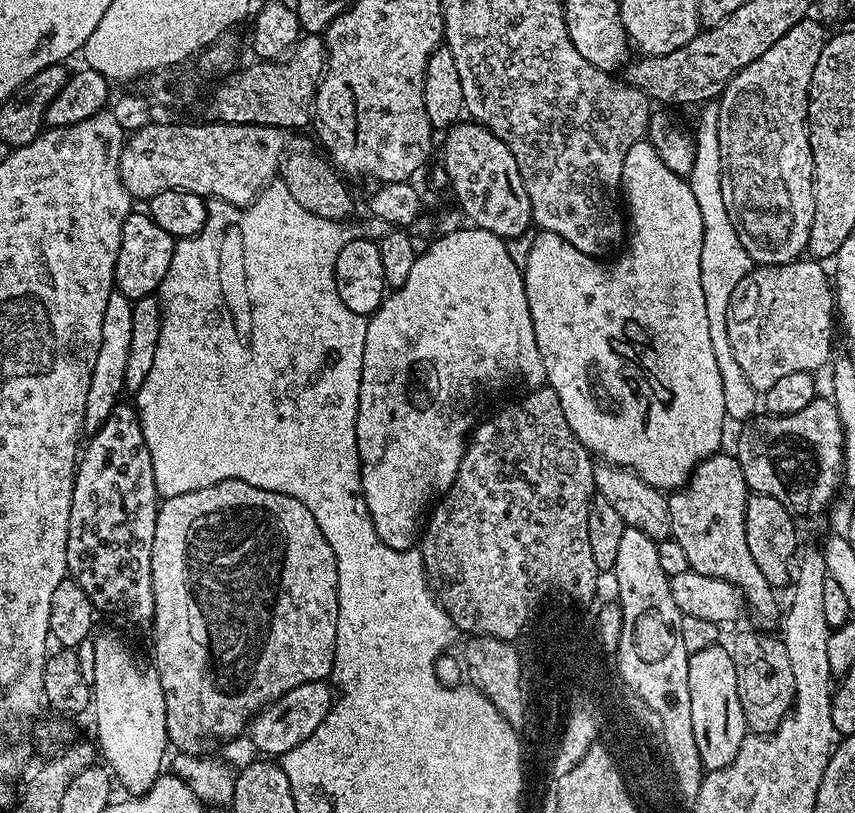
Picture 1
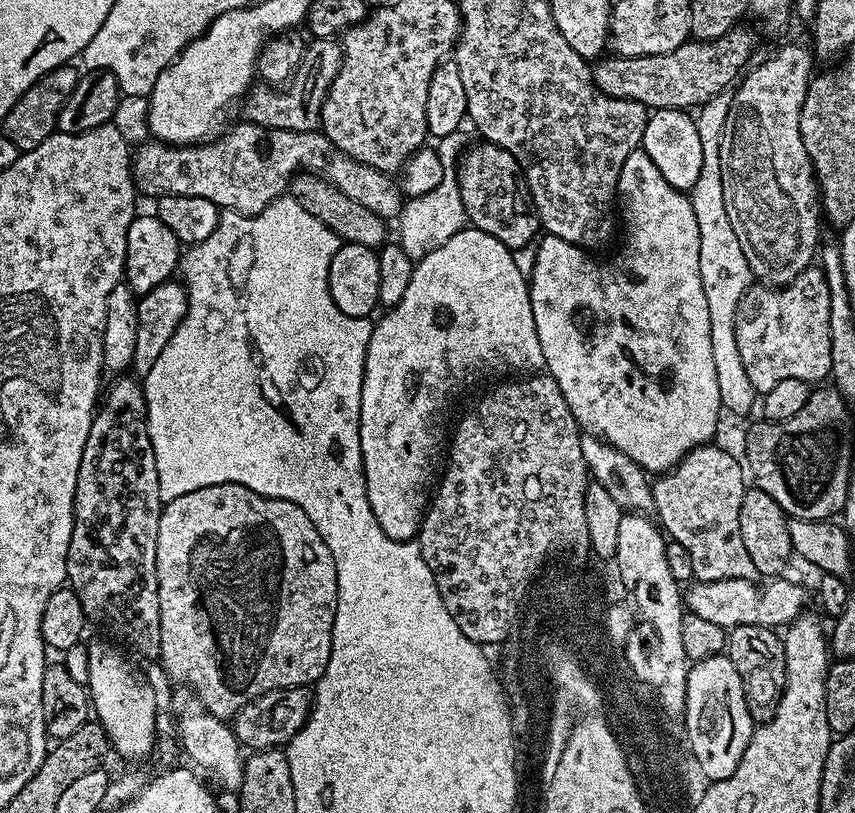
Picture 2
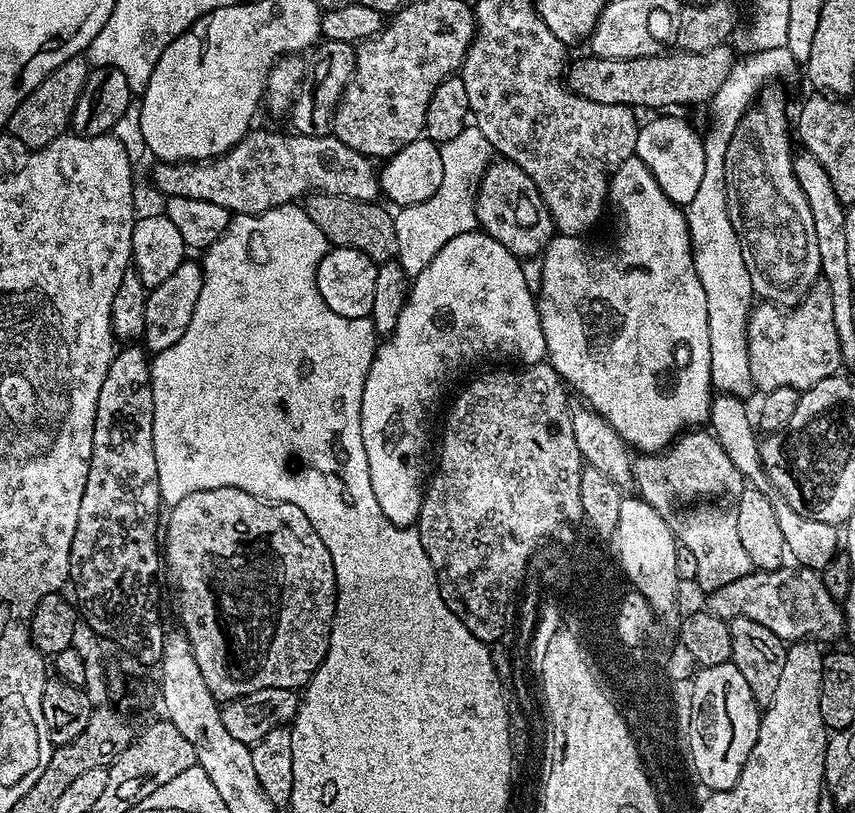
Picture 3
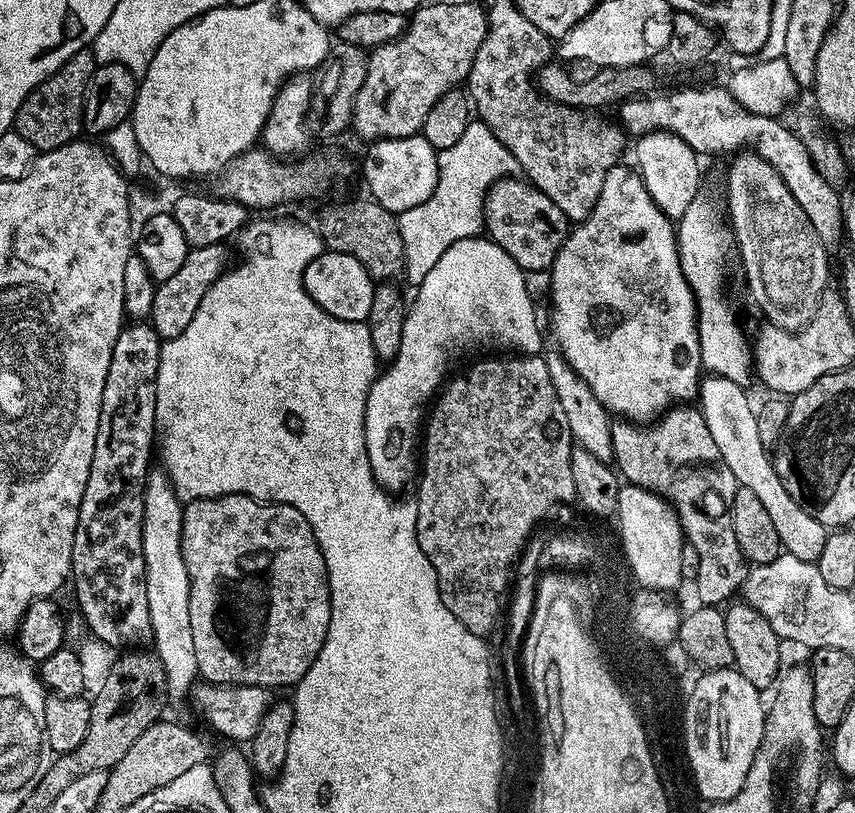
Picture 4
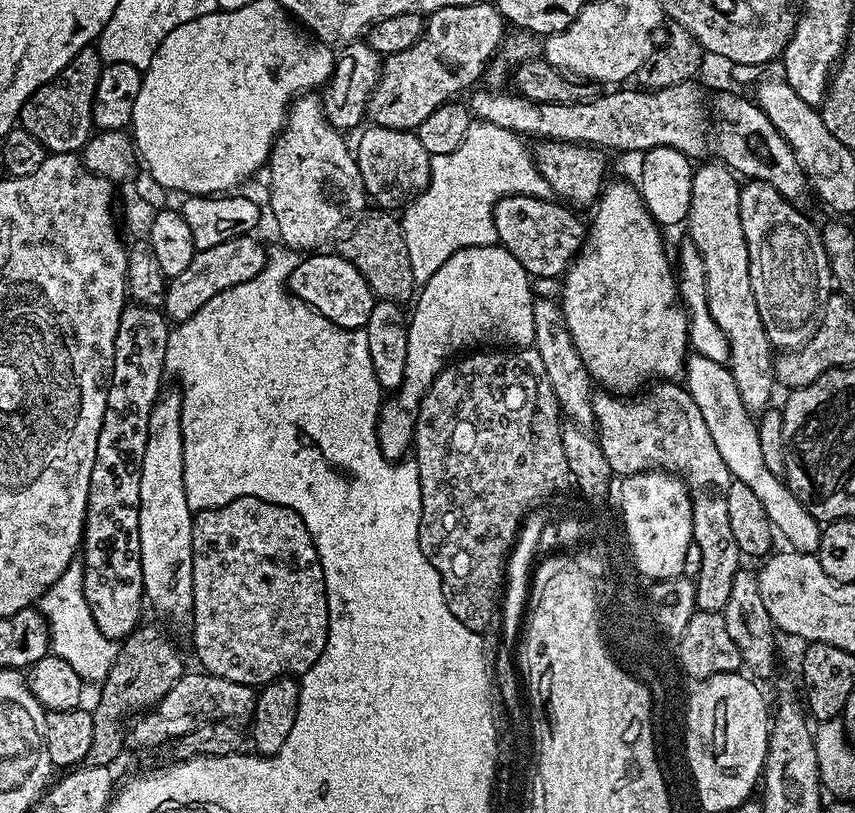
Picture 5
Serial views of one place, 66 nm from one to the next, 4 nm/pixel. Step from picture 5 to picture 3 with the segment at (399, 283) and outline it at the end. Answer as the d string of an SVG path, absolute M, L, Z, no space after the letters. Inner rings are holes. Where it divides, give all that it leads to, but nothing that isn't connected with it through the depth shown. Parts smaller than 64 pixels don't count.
M313 192L302 200L304 212L310 214L310 222L322 230L329 245L362 250L362 254L377 262L393 259L396 254L394 216L382 205L380 202L358 202L354 198L342 198L325 192Z

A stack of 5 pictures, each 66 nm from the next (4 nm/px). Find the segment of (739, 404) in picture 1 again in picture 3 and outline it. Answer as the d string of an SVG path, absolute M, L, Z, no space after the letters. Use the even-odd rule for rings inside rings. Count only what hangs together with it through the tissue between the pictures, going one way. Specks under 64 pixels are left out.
M788 47L760 50L741 55L733 63L726 82L722 82L718 94L714 94L706 111L712 119L712 128L703 129L706 166L694 200L686 205L688 233L692 239L692 257L706 290L706 318L710 326L710 378L713 389L725 396L748 398L754 392L750 378L750 354L748 353L748 318L754 307L754 293L750 282L750 270L746 270L746 258L742 258L742 246L730 222L726 206L726 146L738 126L738 122L757 103L761 92L769 87L771 80L784 80L798 68L794 54Z

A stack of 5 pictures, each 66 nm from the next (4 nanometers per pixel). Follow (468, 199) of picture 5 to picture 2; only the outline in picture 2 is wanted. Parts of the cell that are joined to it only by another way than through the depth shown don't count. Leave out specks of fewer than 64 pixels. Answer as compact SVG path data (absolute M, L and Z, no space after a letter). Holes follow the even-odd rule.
M459 131L439 137L435 150L444 167L442 182L438 182L438 186L434 186L434 190L430 190L430 194L411 197L405 203L403 211L400 212L398 242L413 262L421 260L426 254L430 254L430 250L442 246L442 242L450 242L450 238L454 238L454 234L461 232L468 224L468 215L462 206L460 177L457 168L458 161L466 148L464 135L463 131Z

